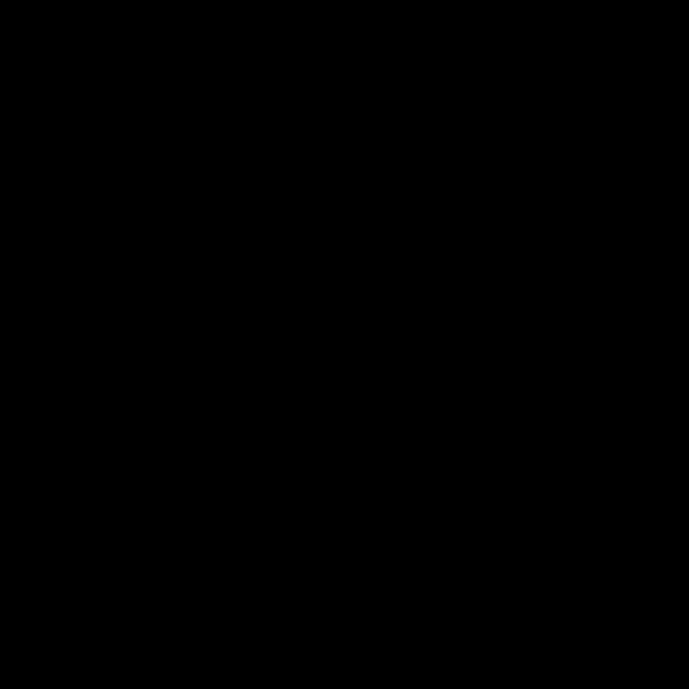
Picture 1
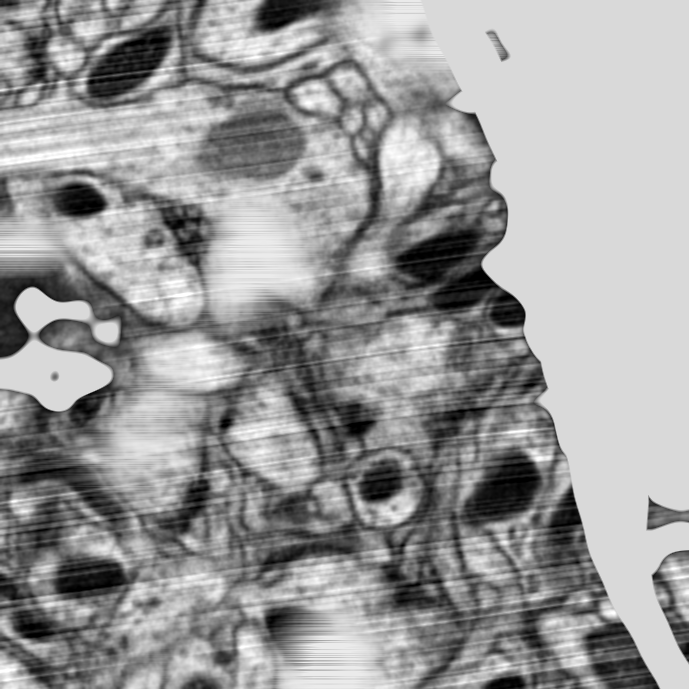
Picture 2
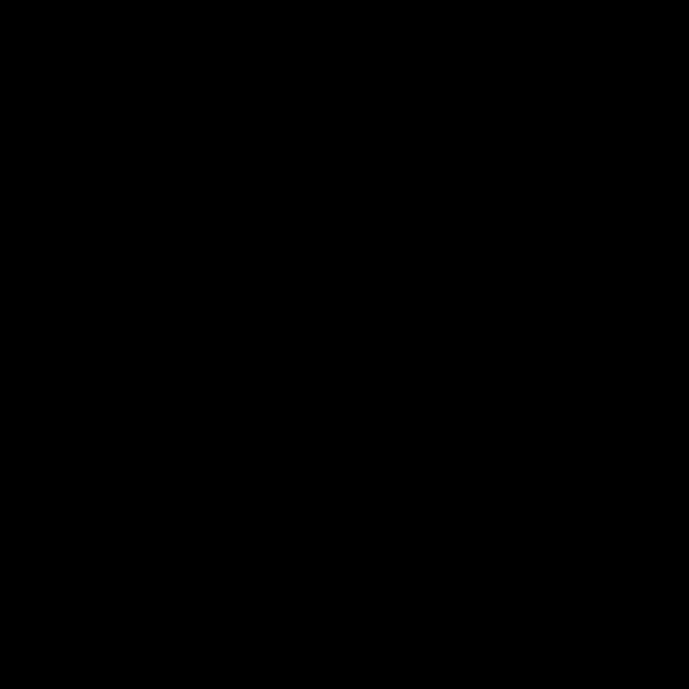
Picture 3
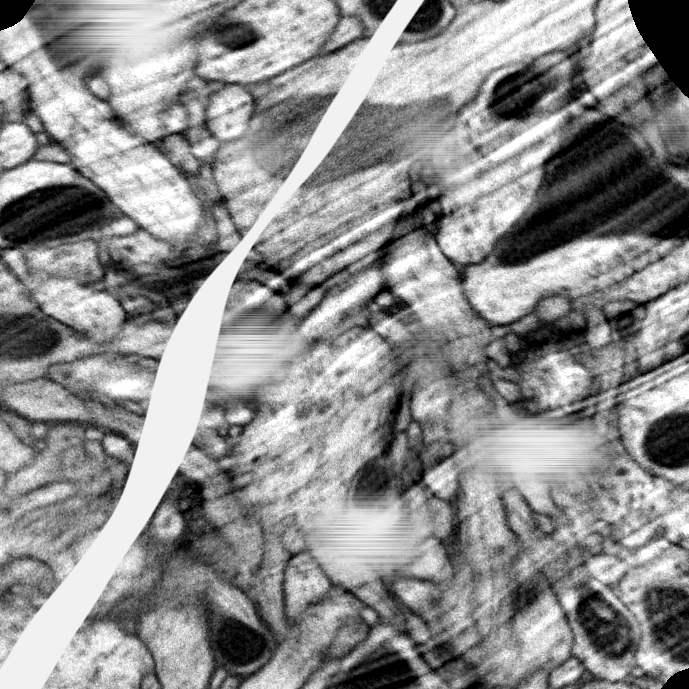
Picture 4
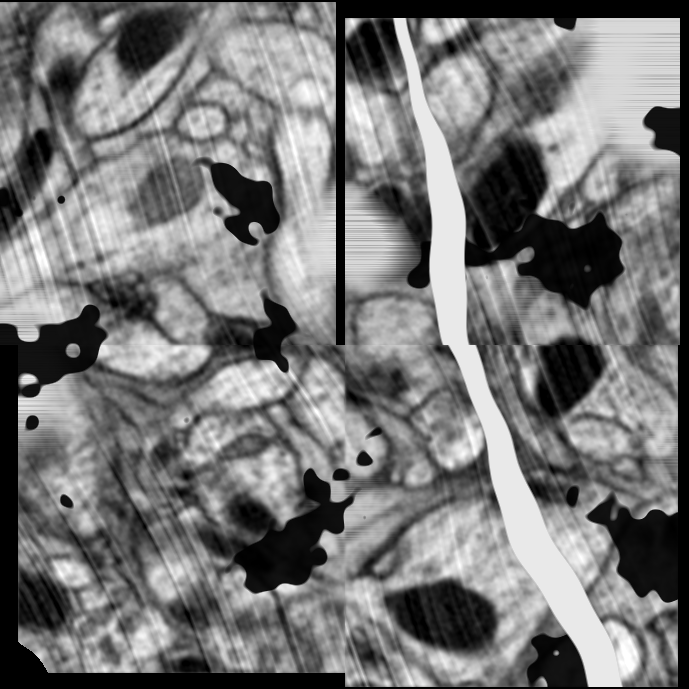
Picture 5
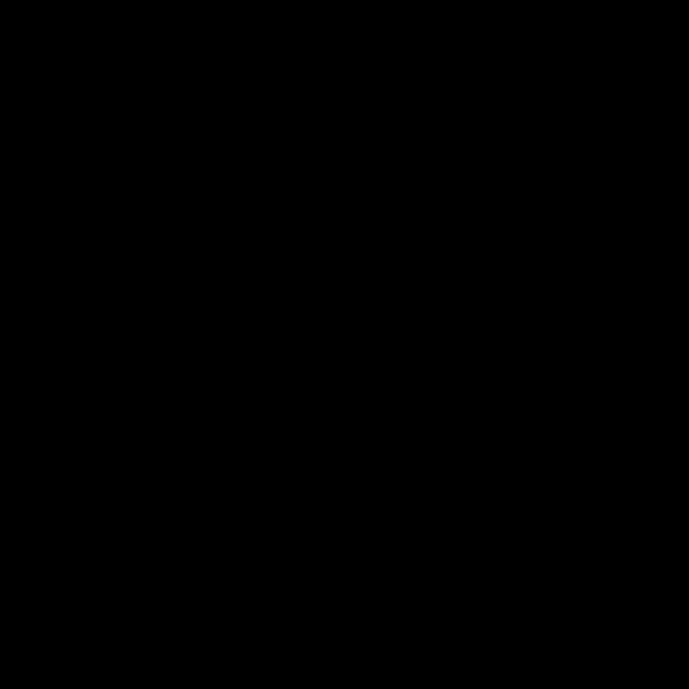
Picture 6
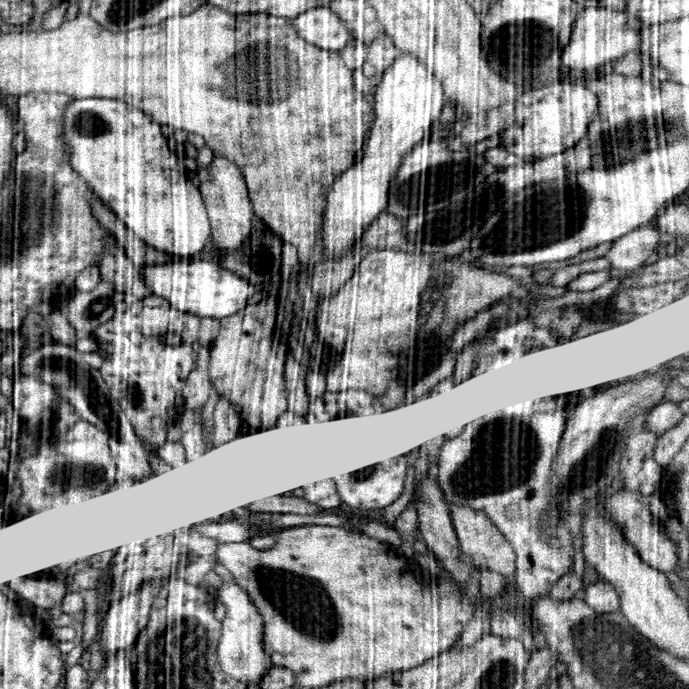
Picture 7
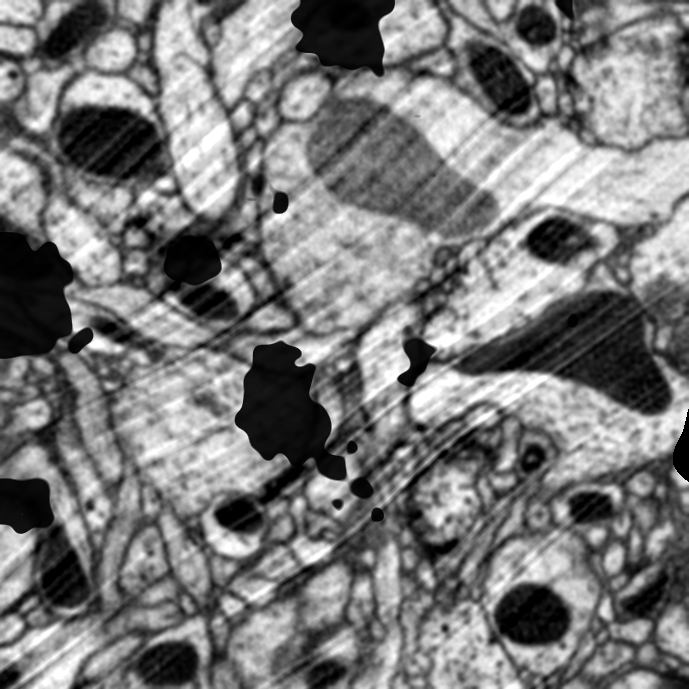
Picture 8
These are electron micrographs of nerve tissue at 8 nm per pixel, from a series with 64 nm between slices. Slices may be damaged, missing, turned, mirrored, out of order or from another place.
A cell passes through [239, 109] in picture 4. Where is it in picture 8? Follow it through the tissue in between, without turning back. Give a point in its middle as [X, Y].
[303, 95]

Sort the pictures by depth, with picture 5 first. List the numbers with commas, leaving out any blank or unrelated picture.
5, 7, 2, 8, 4

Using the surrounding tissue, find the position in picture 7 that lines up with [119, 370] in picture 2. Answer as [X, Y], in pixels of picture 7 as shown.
[122, 285]

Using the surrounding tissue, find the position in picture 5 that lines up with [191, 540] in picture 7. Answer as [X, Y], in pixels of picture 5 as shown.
[343, 587]

